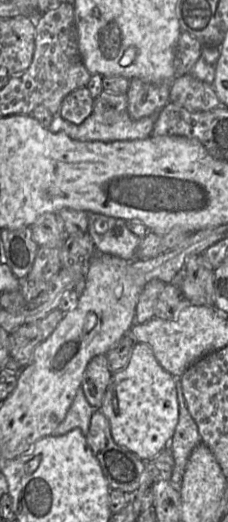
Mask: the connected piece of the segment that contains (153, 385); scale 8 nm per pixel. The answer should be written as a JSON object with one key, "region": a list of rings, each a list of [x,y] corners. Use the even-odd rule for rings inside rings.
{"region":[[[142,342],[135,343],[128,365],[113,373],[100,410],[110,422],[113,440],[143,461],[154,459],[168,446],[179,418],[176,384],[172,375],[161,367],[149,345]]]}

